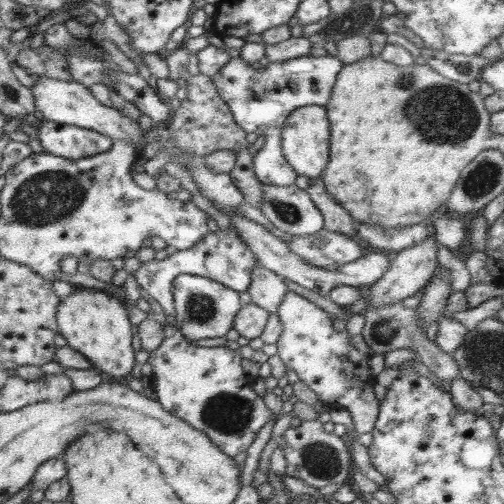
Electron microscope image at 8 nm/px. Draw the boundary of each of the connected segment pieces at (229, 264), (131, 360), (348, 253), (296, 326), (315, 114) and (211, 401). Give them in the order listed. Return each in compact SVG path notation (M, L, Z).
M230 225L225 231L219 229L217 232L208 232L202 237L202 241L194 244L190 249L165 255L162 260L152 259L145 262L134 274L138 285L162 306L164 312L175 316L174 303L169 299L169 295L176 276L185 273L199 275L220 282L238 293L245 292L252 282L252 270L258 266L257 260L254 253L242 241L242 237L236 233L234 226Z
M79 287L76 292L62 299L56 316L58 332L66 339L66 345L84 355L94 367L101 371L105 379L120 381L131 373L135 363L135 352L132 348L132 324L128 319L124 300L106 291Z
M325 229L316 234L294 235L292 242L287 244L292 253L318 269L330 269L336 263L351 263L363 256L360 242Z
M289 291L280 303L277 315L280 317L283 328L277 343L277 355L282 359L285 366L294 370L298 378L314 391L318 400L321 400L330 409L348 410L358 435L371 432L379 415L379 403L373 391L377 376L374 376L370 371L371 358L369 354L358 351L352 345L352 334L347 330L334 331L333 318L325 310L322 310L314 299L309 300L298 293Z
M308 105L294 109L284 122L281 149L288 164L302 176L319 178L325 170L330 154L330 121L323 106Z
M163 326L164 342L150 353L154 398L166 412L181 418L196 430L206 434L228 456L246 452L257 432L266 424L276 422L278 416L265 405L252 385L252 378L242 369L239 351L227 347L202 348L188 344L176 326Z

